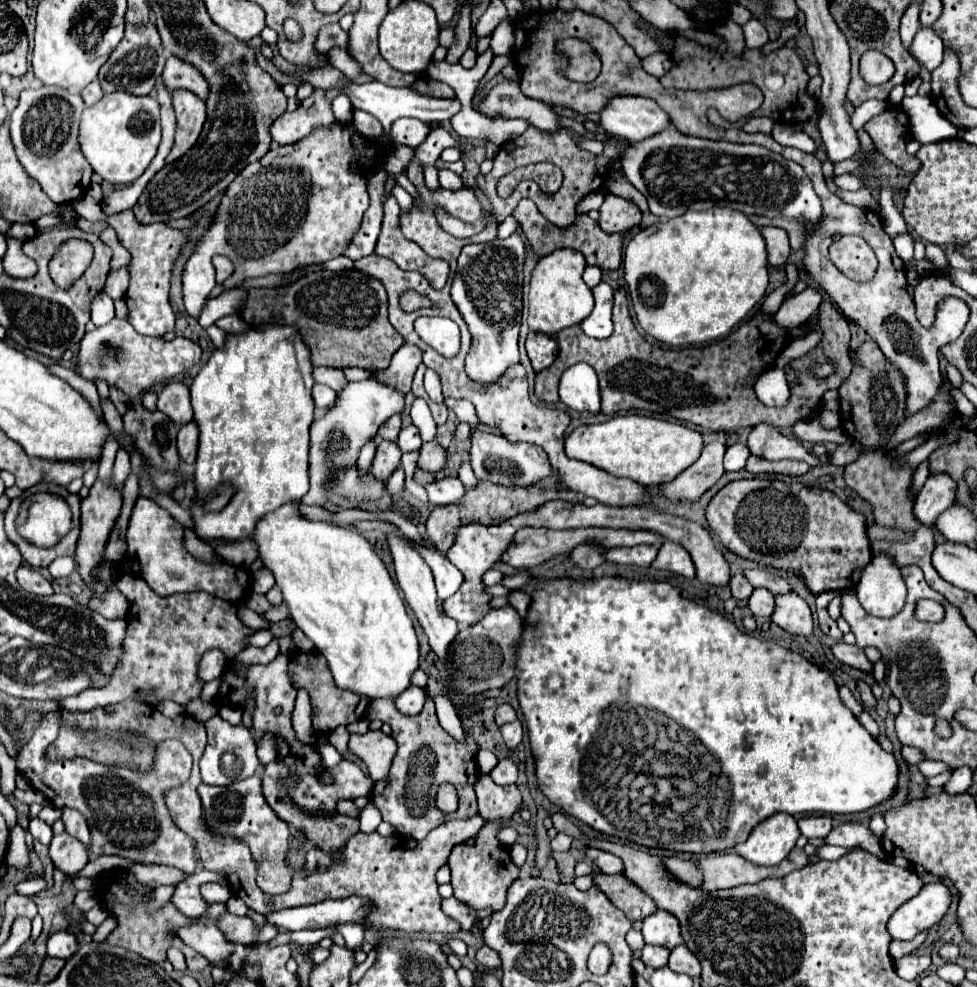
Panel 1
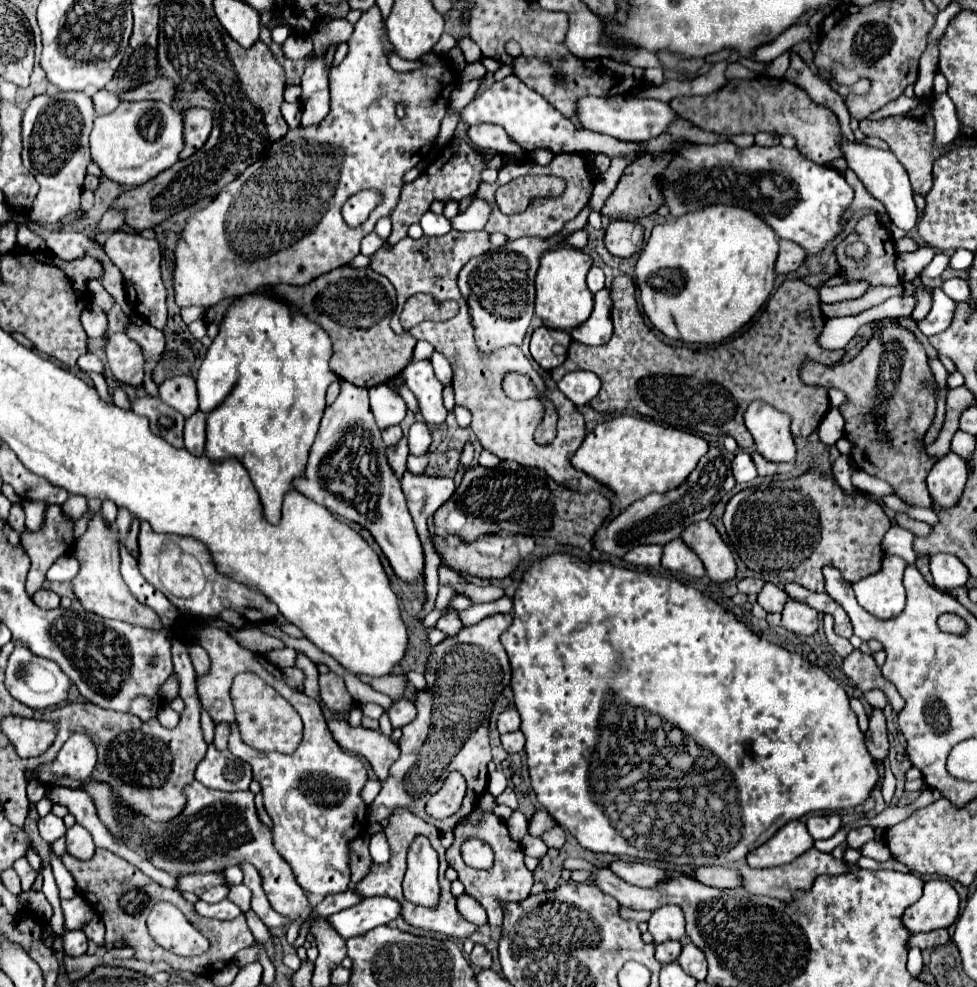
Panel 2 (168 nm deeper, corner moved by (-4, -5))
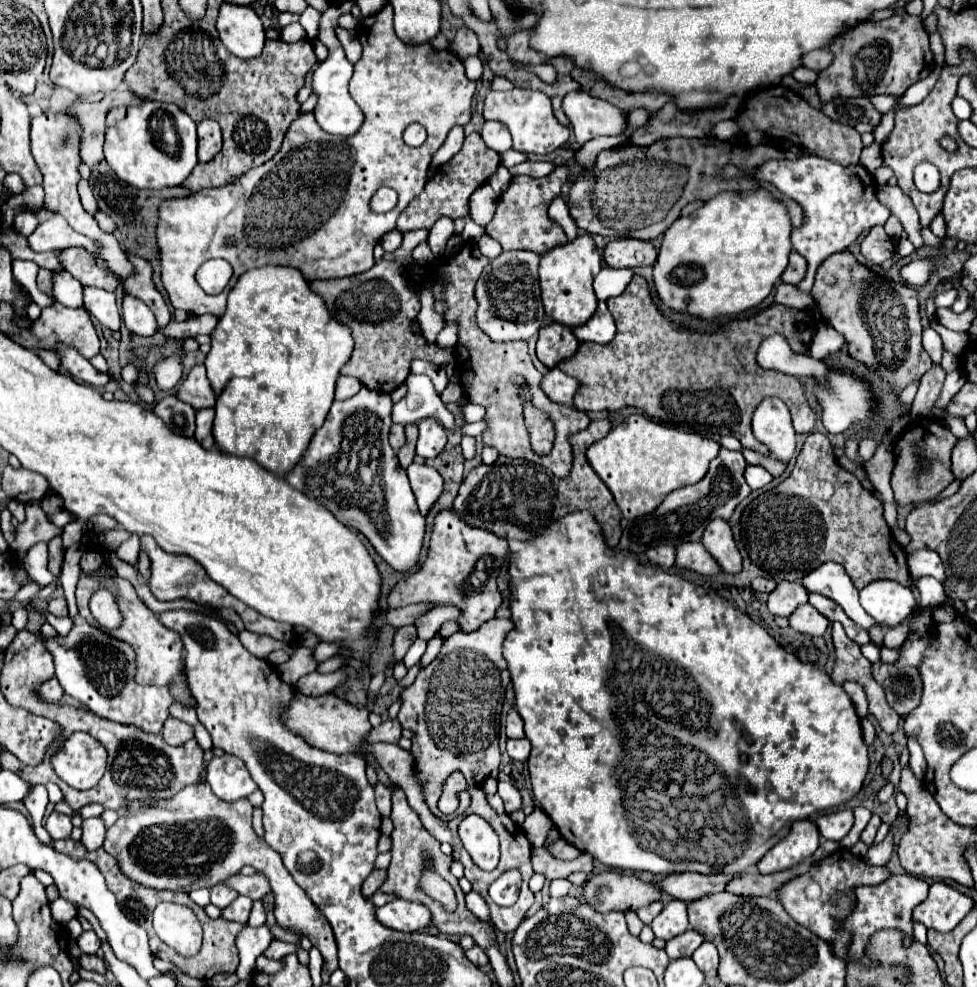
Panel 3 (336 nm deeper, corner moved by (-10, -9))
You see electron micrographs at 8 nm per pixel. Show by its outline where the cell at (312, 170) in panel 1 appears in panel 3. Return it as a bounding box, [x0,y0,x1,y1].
[156,4,476,316]

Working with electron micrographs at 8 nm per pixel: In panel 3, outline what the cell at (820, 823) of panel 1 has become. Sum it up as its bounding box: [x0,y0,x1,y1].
[816,810,854,842]

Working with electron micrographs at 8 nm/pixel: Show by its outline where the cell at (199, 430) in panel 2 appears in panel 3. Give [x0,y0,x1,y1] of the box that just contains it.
[196,410,214,450]

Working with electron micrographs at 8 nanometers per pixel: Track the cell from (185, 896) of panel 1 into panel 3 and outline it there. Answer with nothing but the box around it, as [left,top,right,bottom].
[222,896,252,924]

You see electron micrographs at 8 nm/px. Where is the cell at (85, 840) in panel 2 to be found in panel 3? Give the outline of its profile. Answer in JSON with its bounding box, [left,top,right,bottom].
[82,818,106,850]

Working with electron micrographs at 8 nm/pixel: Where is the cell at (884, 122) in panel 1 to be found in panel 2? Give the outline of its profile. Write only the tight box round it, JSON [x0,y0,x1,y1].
[860,98,954,196]

